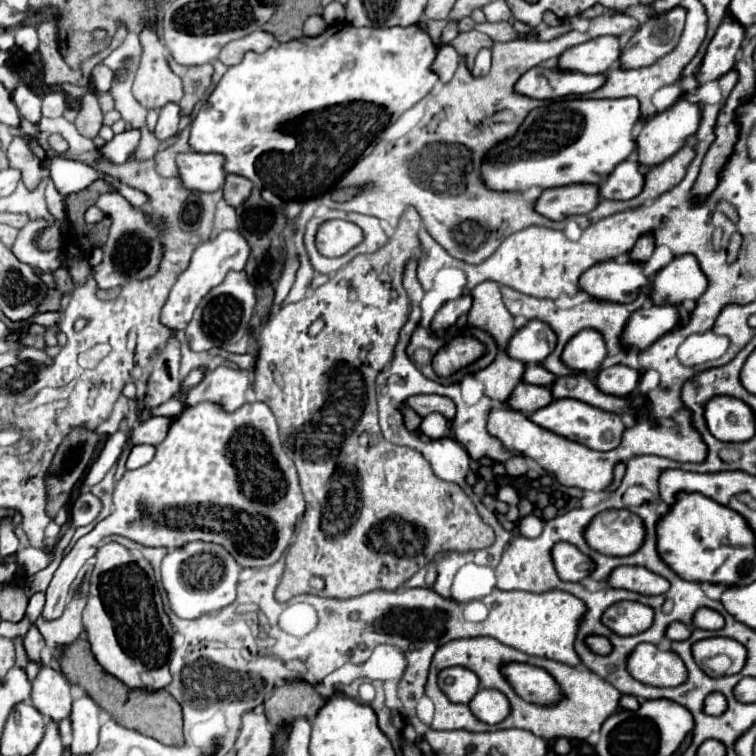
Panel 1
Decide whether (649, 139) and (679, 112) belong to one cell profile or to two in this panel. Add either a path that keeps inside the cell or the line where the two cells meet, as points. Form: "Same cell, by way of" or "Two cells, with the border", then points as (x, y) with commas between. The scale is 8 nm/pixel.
Same cell, by way of (665, 127)

